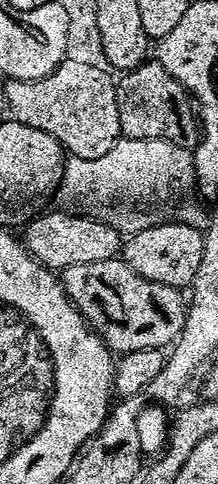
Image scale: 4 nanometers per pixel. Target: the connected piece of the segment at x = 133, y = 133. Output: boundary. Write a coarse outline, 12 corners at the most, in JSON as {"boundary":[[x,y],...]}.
{"boundary":[[158,60],[118,78],[117,119],[129,139],[191,147],[192,98]]}

